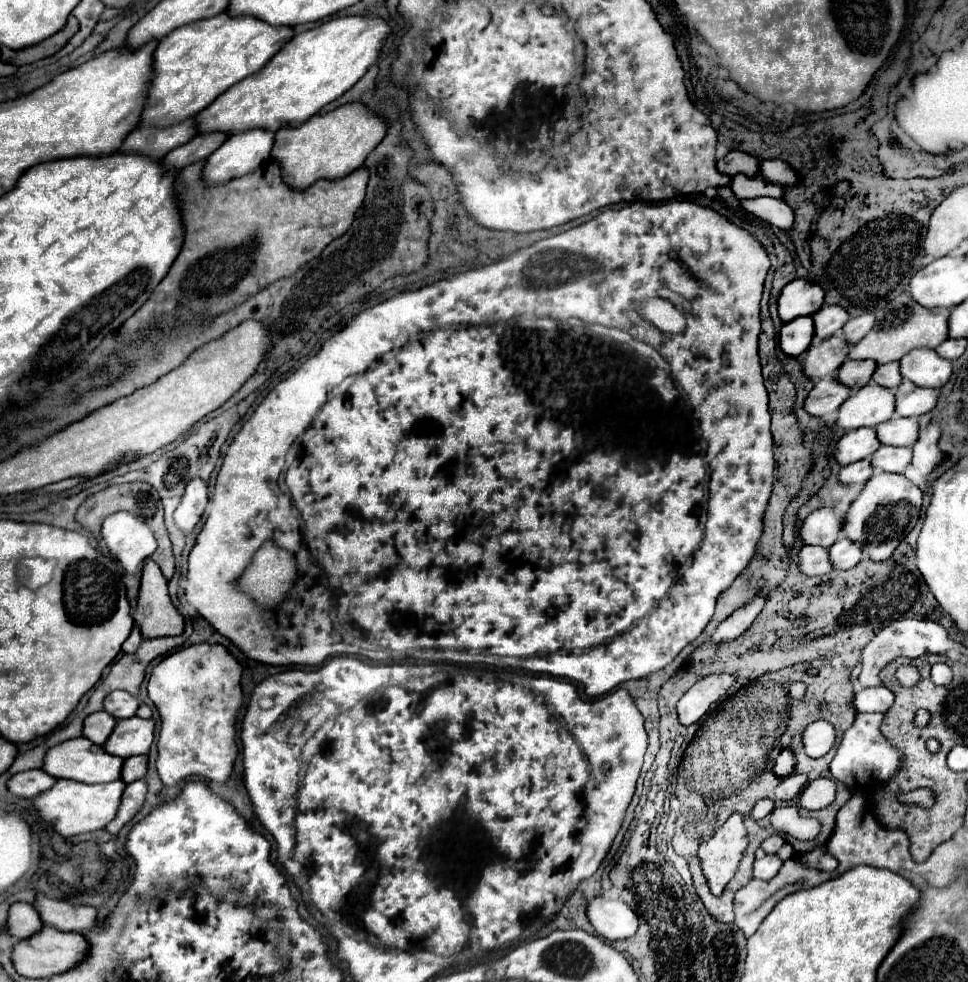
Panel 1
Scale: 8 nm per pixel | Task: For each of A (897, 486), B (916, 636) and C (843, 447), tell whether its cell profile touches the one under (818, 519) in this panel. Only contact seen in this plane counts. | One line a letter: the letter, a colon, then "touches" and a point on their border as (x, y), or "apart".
A: touches (842, 525)
B: apart
C: apart

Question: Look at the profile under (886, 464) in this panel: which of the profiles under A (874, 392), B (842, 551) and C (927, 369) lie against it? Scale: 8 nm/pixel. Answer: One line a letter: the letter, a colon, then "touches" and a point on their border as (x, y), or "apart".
A: apart
B: apart
C: apart

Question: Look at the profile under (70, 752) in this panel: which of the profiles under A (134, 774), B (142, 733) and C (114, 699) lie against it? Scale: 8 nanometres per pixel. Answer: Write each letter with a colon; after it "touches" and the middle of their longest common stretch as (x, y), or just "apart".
A: touches (121, 769)
B: touches (112, 753)
C: apart

